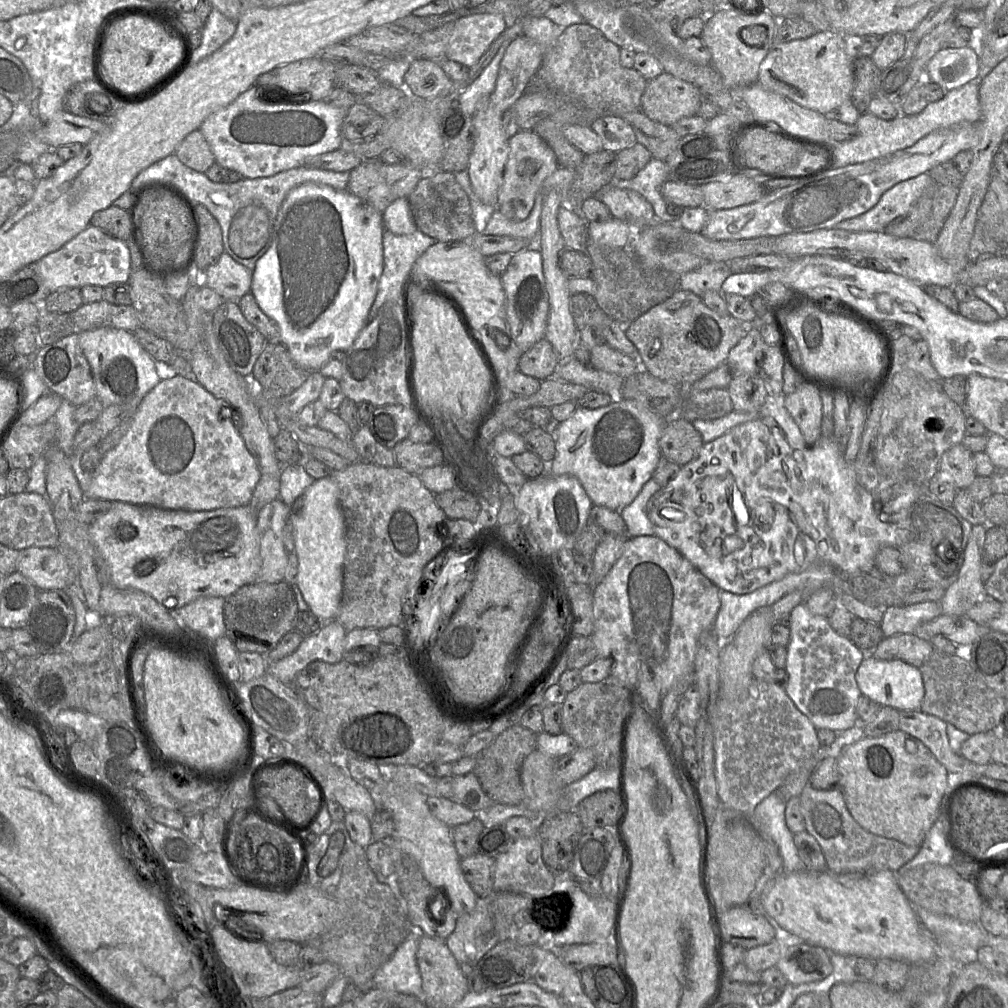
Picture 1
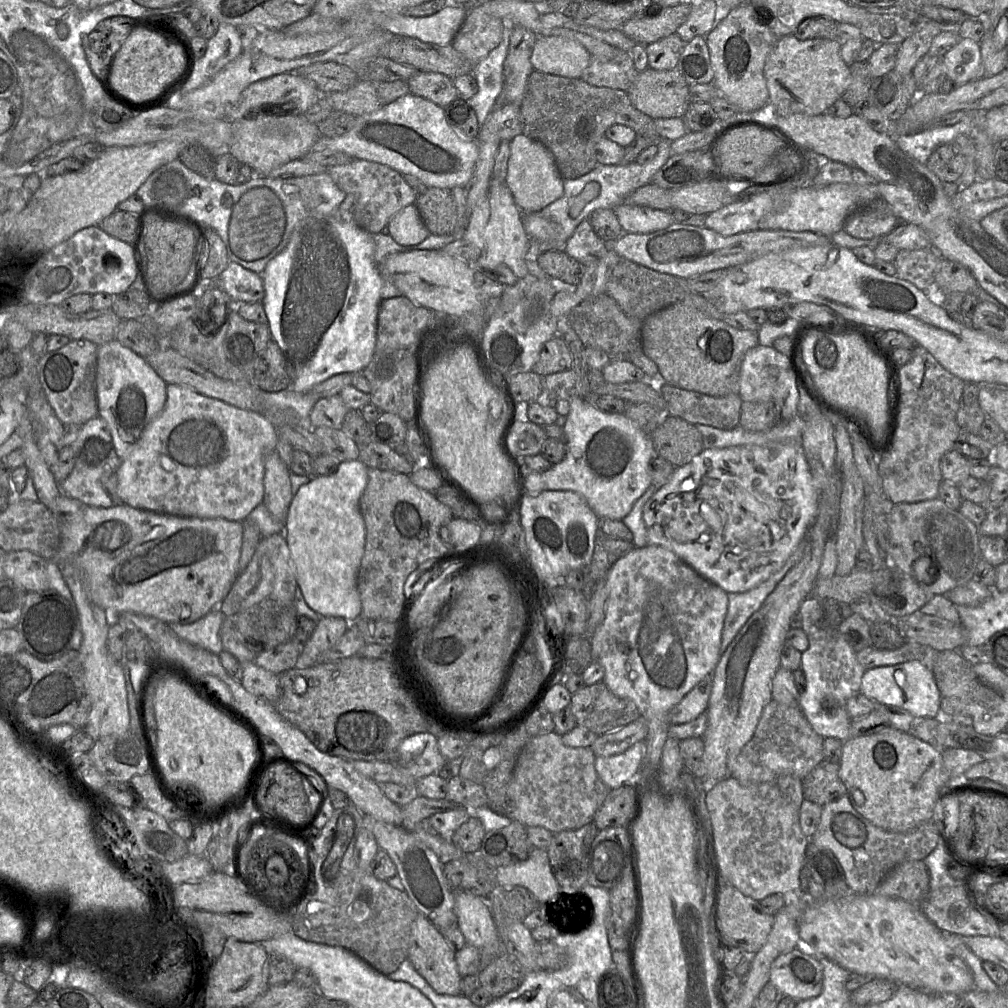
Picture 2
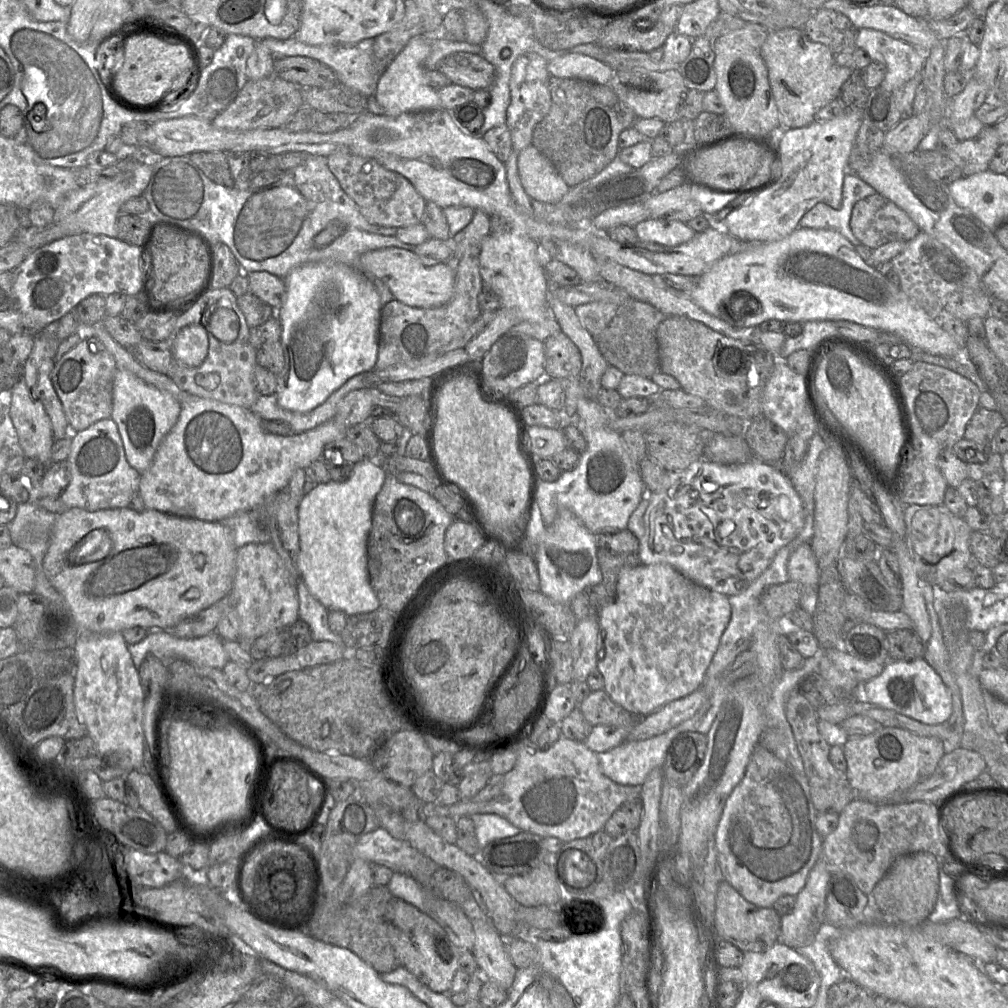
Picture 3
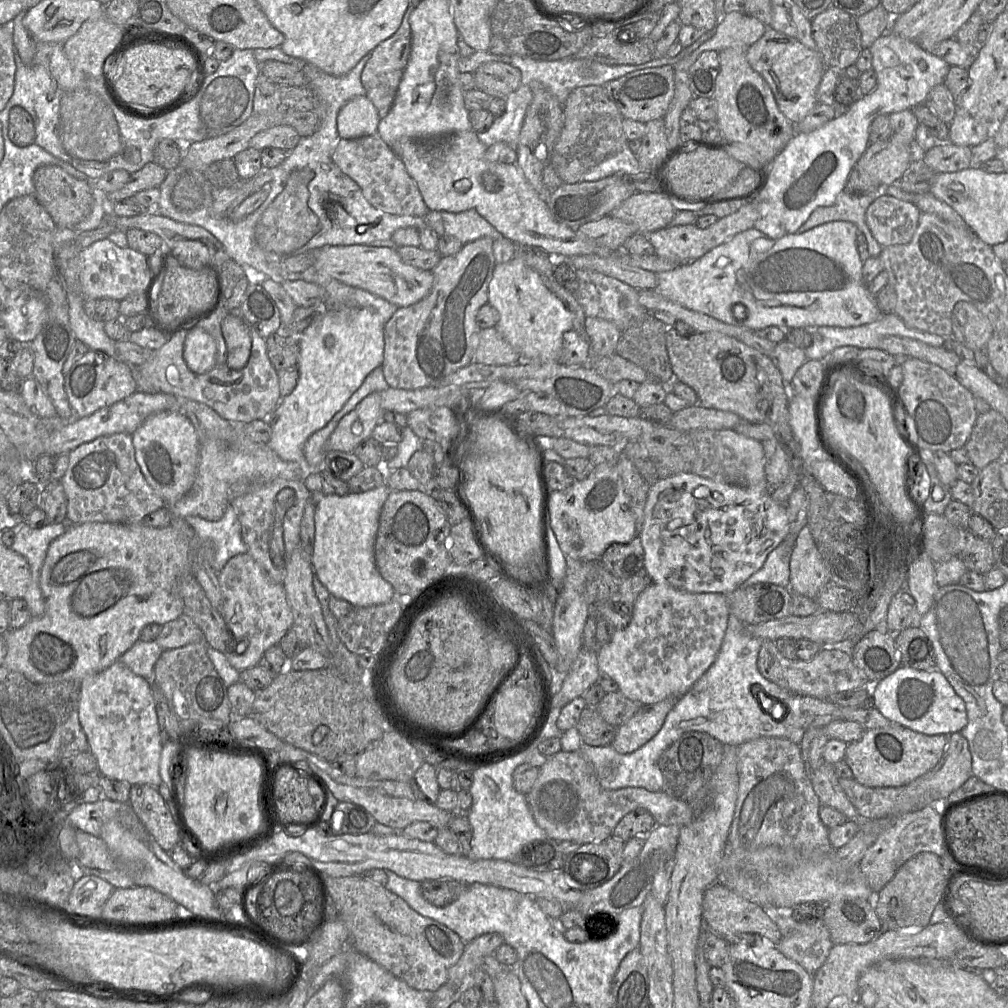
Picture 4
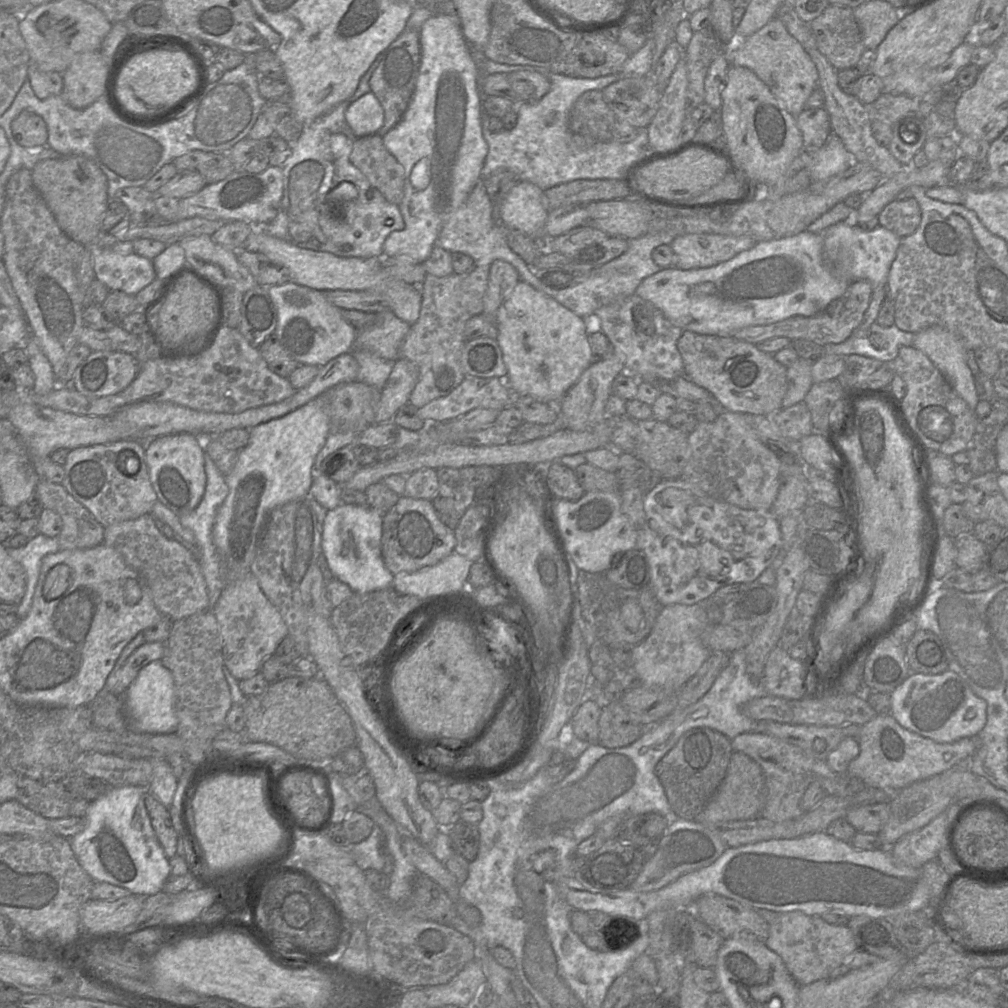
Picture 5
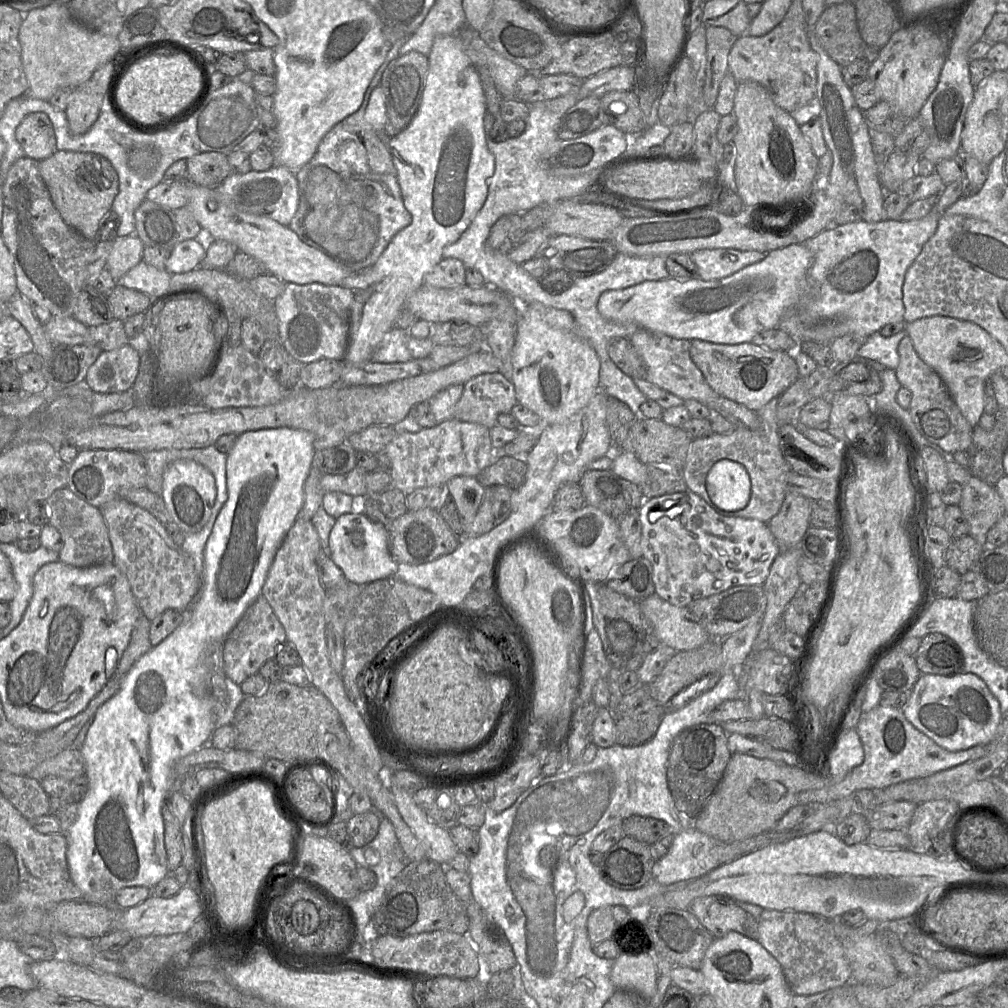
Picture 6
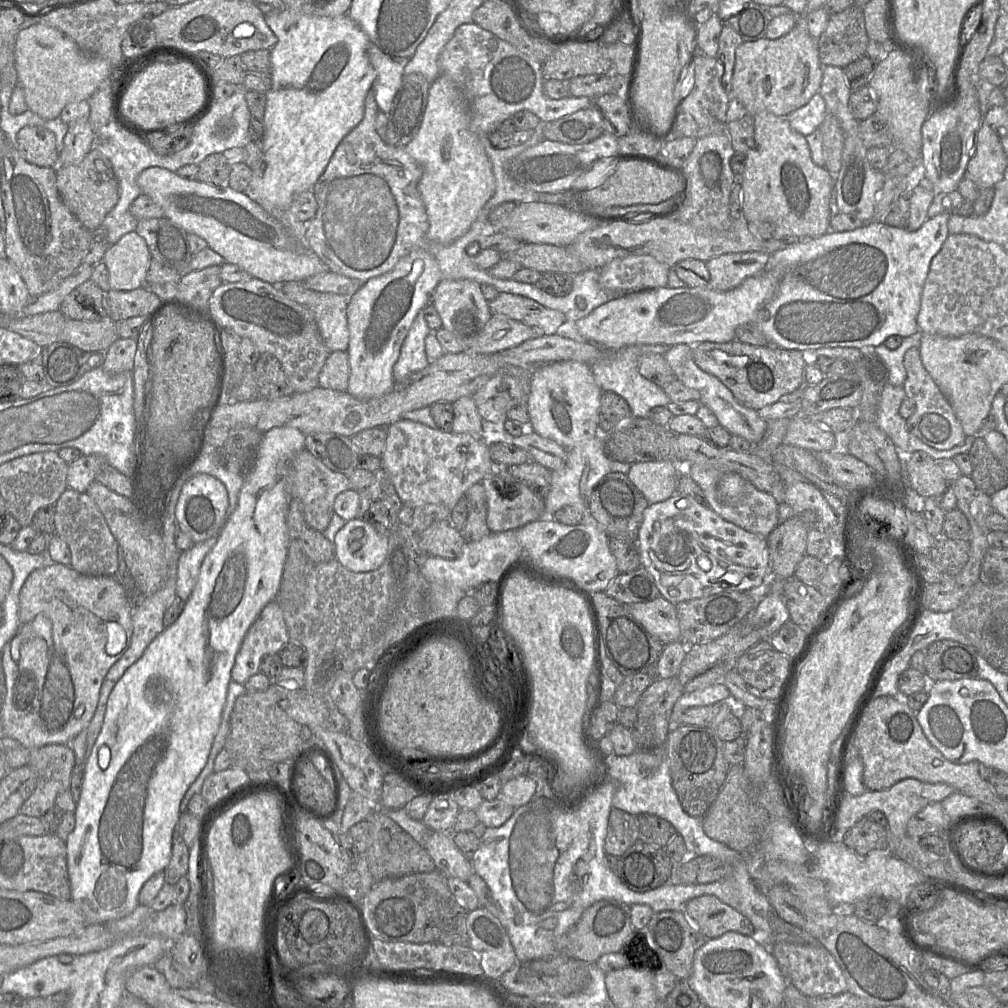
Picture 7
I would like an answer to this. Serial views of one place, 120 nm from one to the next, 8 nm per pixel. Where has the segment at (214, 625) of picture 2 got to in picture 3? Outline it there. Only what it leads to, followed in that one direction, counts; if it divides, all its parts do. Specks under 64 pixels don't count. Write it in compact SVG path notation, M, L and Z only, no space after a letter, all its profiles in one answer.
M149 629L148 635L135 644L128 645L132 661L138 669L148 655L161 661L183 659L193 664L201 664L223 669L230 660L223 640L216 632L197 638L179 638L169 630Z

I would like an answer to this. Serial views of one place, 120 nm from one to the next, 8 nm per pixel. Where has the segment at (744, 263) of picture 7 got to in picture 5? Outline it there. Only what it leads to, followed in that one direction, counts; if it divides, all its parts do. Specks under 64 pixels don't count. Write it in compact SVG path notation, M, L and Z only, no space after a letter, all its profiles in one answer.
M686 234L673 238L669 246L676 256L673 268L690 270L728 261L755 244L756 241L748 235Z

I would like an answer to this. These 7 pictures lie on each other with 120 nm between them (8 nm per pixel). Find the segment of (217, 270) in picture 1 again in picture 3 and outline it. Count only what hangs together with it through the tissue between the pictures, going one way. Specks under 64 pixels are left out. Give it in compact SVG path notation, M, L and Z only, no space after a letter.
M265 271L244 273L248 279L249 291L279 309L284 301L286 286L284 279Z

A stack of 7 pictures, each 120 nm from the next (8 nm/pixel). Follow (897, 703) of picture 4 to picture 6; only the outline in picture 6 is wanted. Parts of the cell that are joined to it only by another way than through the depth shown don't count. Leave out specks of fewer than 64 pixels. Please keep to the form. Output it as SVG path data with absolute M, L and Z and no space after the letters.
M972 673L952 676L921 674L902 710L916 729L953 752L990 742L1003 718L998 700L985 682Z

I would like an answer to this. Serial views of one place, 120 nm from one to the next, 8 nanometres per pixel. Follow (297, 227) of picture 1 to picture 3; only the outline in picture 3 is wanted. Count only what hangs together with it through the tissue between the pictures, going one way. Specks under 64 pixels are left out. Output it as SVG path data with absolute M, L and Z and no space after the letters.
M340 262L303 264L291 270L284 282L284 301L275 312L281 323L280 341L285 352L285 364L277 376L278 404L281 408L305 413L324 403L352 377L374 370L379 349L381 301L369 276L353 265Z

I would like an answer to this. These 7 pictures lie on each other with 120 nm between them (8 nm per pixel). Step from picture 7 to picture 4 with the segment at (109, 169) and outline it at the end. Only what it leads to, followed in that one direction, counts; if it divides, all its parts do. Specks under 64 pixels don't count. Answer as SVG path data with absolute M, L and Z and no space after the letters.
M42 165L33 174L36 198L47 210L58 227L73 228L91 212L94 196L92 184L84 179L77 179L55 165Z

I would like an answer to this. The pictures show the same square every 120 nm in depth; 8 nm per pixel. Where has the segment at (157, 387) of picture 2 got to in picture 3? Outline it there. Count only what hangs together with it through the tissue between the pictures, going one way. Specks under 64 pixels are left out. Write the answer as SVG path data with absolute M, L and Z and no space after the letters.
M118 368L113 384L111 419L117 424L128 463L138 472L143 473L149 468L159 445L176 424L180 412L180 402L173 395Z

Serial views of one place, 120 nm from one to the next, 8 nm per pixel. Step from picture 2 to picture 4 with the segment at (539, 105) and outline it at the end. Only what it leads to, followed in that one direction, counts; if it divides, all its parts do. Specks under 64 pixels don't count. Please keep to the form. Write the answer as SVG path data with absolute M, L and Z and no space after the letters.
M597 85L574 89L562 108L564 126L554 146L550 163L562 183L575 184L581 182L581 177L586 172L616 153L626 143L622 126L624 117L604 88Z

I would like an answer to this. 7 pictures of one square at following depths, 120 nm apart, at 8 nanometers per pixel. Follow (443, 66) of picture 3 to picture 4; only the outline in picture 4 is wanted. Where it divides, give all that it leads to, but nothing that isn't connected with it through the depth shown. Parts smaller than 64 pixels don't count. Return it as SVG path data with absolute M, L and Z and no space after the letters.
M503 62L483 64L473 76L476 89L503 99L519 88L522 79L520 70Z

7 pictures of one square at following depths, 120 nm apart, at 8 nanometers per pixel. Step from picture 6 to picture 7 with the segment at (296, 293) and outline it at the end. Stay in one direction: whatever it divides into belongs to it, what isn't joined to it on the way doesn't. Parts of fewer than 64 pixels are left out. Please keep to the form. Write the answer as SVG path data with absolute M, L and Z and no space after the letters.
M320 293L313 304L306 305L313 312L323 342L331 353L348 349L347 303L346 295Z

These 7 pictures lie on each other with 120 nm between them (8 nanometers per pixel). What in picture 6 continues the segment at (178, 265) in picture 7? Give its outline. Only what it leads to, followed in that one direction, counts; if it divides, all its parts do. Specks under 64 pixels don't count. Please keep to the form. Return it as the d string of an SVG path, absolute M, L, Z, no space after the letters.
M145 199L135 210L134 216L135 235L144 246L171 252L183 241L172 210Z

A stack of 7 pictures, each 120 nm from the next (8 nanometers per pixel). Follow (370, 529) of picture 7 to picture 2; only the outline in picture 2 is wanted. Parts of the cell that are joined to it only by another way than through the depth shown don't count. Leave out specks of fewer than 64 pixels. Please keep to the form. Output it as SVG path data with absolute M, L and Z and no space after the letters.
M360 460L340 462L337 471L329 476L315 476L293 495L284 519L284 535L290 551L297 585L303 598L314 612L323 617L340 617L355 622L361 613L357 591L357 574L364 554L365 523L359 499L368 481L368 467Z

